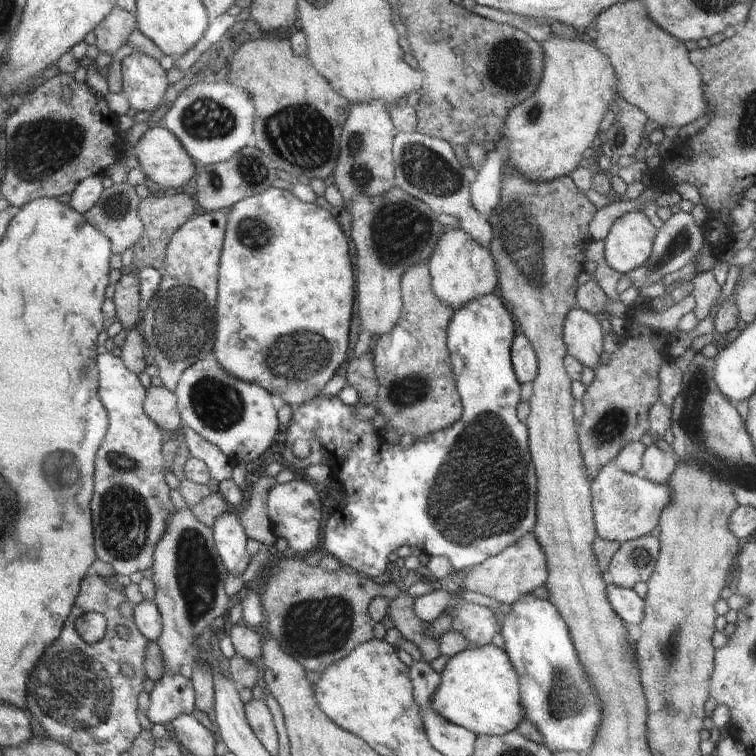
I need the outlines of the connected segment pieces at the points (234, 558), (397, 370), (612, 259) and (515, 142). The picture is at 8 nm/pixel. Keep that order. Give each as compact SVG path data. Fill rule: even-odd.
M224 512L216 518L213 527L216 552L224 568L233 576L240 576L250 564L250 554L246 548L248 536L234 512Z
M418 264L406 272L406 280L401 280L401 296L406 296L406 312L401 312L402 320L397 322L398 328L392 328L388 334L375 338L372 344L371 355L379 382L375 406L387 419L386 424L398 433L410 433L416 439L425 439L434 432L450 428L464 415L464 405L456 390L447 348L448 326L455 311L442 304L433 292L432 274L429 273L427 264Z
M642 210L622 214L604 240L604 258L622 275L640 268L652 254L656 228Z
M554 35L548 42L542 44L545 49L545 74L542 76L541 86L534 98L518 104L509 111L504 118L506 124L506 138L508 138L508 160L506 166L516 168L518 172L526 174L534 182L550 182L554 178L562 178L575 171L582 160L582 154L594 144L598 134L602 116L606 114L610 102L618 94L618 78L612 70L612 64L604 52L600 52L592 41L584 38L563 40Z

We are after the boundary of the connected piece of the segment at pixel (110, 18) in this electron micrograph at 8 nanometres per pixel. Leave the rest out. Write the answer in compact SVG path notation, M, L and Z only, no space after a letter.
M115 5L110 14L96 26L95 45L100 52L106 52L112 57L128 41L135 29L135 13Z

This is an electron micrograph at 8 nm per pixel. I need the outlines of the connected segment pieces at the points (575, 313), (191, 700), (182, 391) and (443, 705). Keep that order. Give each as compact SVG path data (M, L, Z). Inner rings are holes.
M572 308L565 321L566 349L580 364L596 369L602 354L602 328L592 312Z
M164 673L150 692L149 707L145 713L151 720L167 726L180 714L192 715L195 710L196 694L189 677L182 673Z
M213 352L203 356L181 376L174 394L182 423L194 430L204 440L218 446L222 454L228 457L231 466L236 466L241 462L248 464L252 460L256 460L260 454L264 454L272 446L272 442L278 434L278 416L276 416L276 408L272 404L270 392L266 388L262 388L260 384L245 382L230 374L228 370L222 368L222 364L218 364Z
M492 644L467 648L448 660L430 708L476 735L509 734L525 716L521 705L520 677L506 652Z

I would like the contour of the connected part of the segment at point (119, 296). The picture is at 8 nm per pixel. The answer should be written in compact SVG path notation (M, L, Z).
M130 272L118 280L114 292L116 319L122 322L124 328L132 328L140 320L140 296L138 296L138 278Z

